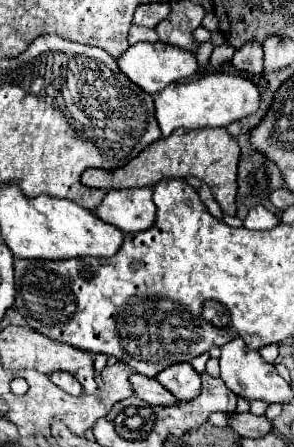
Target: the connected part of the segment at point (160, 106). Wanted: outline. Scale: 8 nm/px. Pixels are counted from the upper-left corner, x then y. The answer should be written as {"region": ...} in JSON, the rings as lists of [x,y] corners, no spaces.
{"region":[[[225,73],[205,75],[199,81],[189,83],[173,83],[163,91],[155,93],[153,99],[155,115],[165,137],[169,137],[179,127],[187,131],[197,131],[205,127],[227,127],[233,121],[241,121],[245,117],[255,115],[261,105],[261,93],[253,81]]]}

